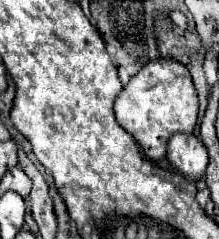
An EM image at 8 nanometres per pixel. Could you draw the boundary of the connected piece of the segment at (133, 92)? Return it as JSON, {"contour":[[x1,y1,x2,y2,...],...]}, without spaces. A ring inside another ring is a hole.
{"contour":[[171,58,149,60,115,98,117,122,139,142,149,160,165,158,169,136,175,132,193,132,197,124,197,92,189,70]]}

